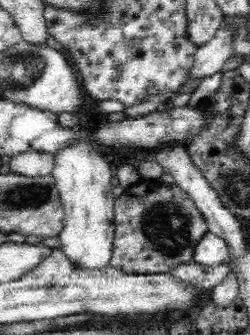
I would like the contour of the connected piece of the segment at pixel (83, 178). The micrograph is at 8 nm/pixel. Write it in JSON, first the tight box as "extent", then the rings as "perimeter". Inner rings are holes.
{"extent":[52,143,115,270],"perimeter":[[[87,143],[65,146],[55,155],[55,169],[52,176],[60,193],[64,207],[64,226],[59,233],[60,250],[74,263],[74,267],[91,270],[106,268],[112,258],[112,245],[115,235],[113,187],[109,161]]]}

